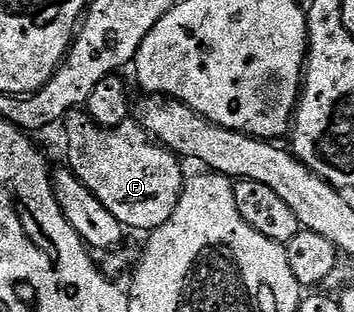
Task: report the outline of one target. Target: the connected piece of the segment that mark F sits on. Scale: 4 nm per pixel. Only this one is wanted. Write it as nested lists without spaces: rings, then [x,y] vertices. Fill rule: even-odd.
[[[79,109],[66,115],[65,125],[69,170],[102,202],[112,217],[121,221],[123,228],[135,227],[149,233],[170,220],[184,186],[179,156],[155,141],[138,121],[101,127],[90,120],[85,110]]]

